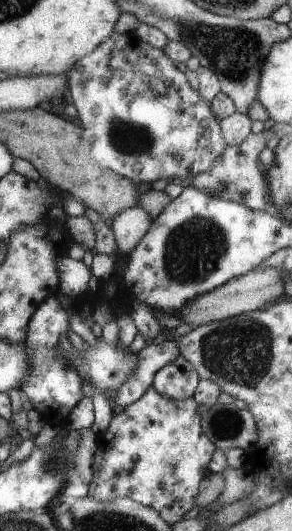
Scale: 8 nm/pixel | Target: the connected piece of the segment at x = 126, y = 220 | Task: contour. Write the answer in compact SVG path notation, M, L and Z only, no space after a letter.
M137 205L118 213L113 221L118 255L124 258L128 257L128 253L136 247L153 223L148 211L144 211L141 206Z

